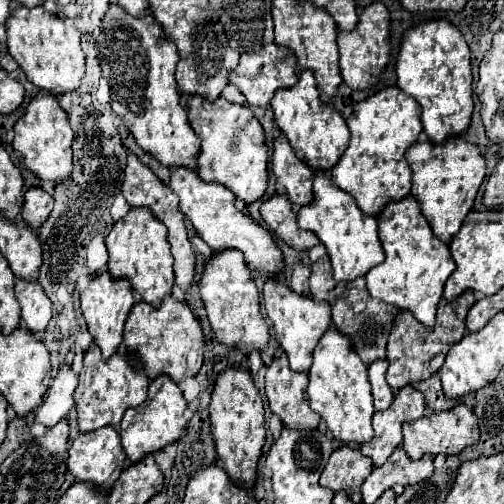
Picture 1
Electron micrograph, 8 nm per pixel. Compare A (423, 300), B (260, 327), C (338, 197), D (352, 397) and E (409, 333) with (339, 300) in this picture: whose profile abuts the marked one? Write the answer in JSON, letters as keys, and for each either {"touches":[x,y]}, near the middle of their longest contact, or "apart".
{"A":{"touches":[377,298]},"B":"apart","C":{"touches":[339,280]},"D":{"touches":[352,347]},"E":{"touches":[389,334]}}

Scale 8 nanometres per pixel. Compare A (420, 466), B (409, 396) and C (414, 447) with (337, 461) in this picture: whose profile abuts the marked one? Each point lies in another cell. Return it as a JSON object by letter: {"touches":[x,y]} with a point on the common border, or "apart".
{"A":{"touches":[363,482]},"B":{"touches":[366,456]},"C":"apart"}

